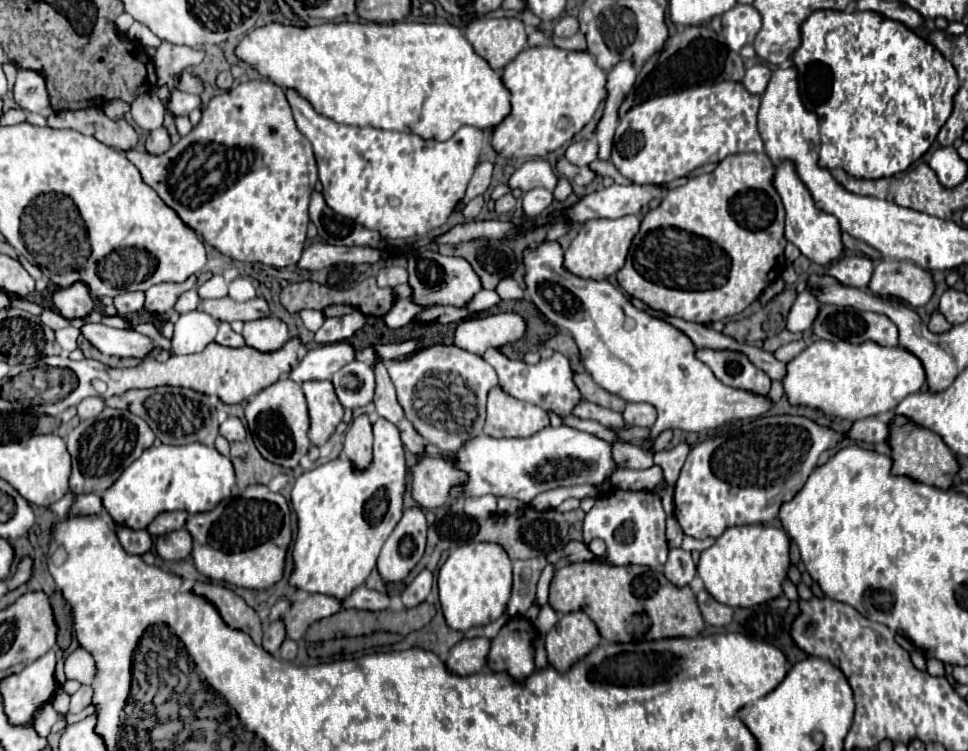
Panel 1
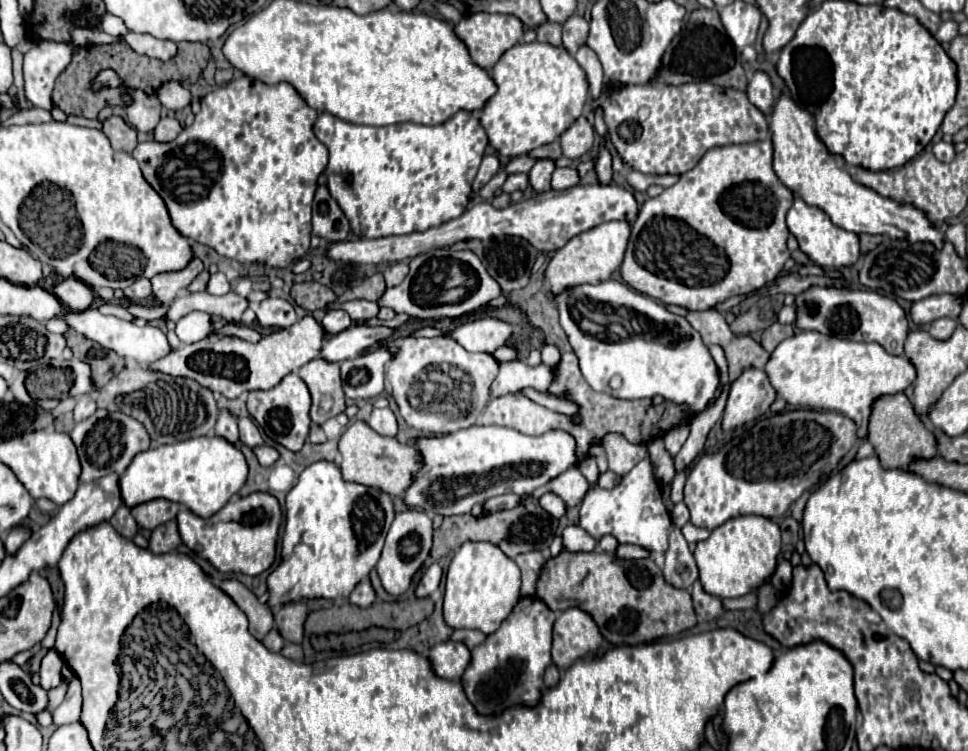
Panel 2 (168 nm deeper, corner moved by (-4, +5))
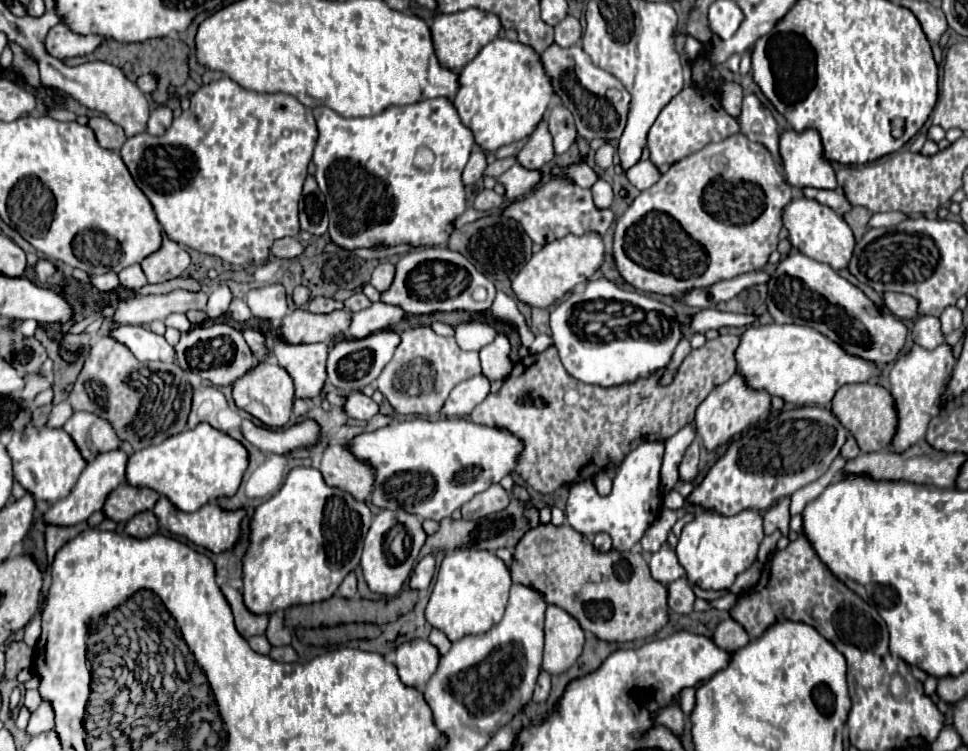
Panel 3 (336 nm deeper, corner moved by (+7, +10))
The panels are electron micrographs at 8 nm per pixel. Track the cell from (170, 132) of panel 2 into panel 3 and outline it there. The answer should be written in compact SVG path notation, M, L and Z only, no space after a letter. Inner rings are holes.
M159 106L159 108L155 108L155 110L151 112L149 124L147 124L147 132L149 132L149 134L155 134L155 136L161 136L161 134L171 126L171 120L173 120L171 108Z

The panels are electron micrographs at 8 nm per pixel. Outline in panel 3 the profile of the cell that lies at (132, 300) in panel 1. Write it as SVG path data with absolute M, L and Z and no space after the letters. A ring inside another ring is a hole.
M131 264L131 266L123 268L123 272L119 272L119 280L121 280L123 288L141 288L147 284L147 278L139 264Z

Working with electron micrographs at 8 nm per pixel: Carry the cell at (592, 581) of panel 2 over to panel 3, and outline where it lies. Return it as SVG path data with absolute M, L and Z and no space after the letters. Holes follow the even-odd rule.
M539 524L515 546L511 578L543 594L547 604L569 612L585 632L607 642L633 642L653 636L667 624L667 588L653 580L643 554L597 552L569 524Z

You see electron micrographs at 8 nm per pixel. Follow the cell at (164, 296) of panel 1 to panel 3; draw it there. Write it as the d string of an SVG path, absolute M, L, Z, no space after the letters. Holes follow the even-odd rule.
M165 234L161 238L163 238L163 244L161 244L159 252L153 252L151 256L147 256L141 262L141 268L151 284L181 276L181 272L191 262L185 248L181 248L177 242L171 242Z

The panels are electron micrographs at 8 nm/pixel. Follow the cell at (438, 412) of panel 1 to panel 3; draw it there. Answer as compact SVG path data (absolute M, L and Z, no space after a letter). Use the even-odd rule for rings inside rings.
M427 326L411 328L401 334L401 344L391 362L377 378L379 392L401 414L415 414L421 418L439 418L439 410L449 392L463 380L481 374L479 354L463 352L455 338L443 338Z

